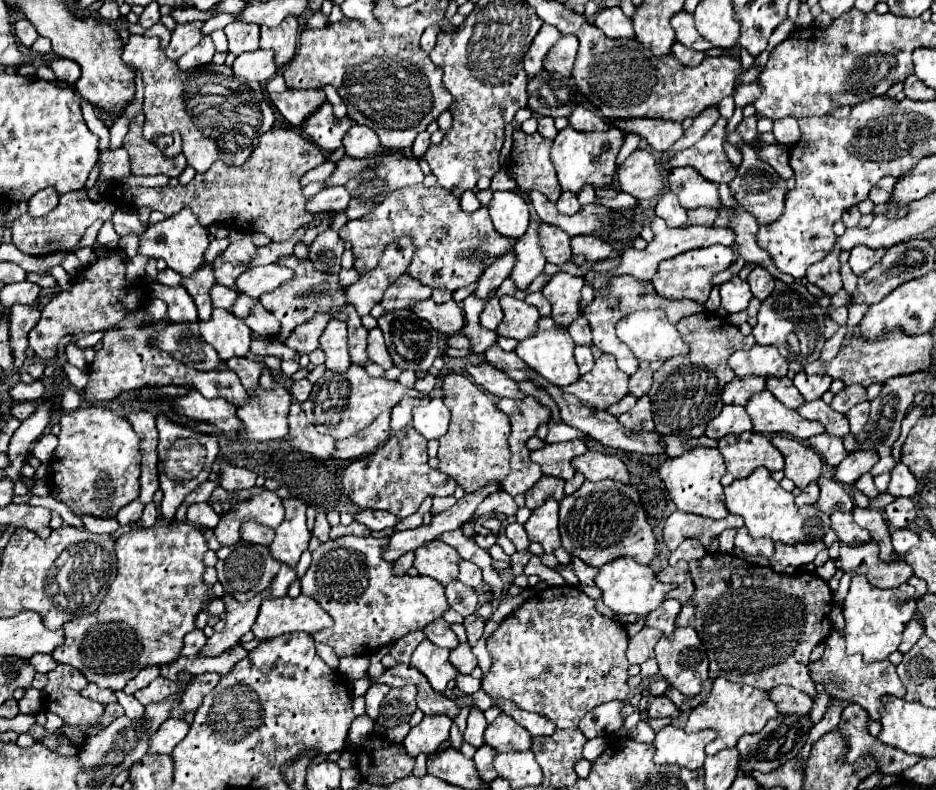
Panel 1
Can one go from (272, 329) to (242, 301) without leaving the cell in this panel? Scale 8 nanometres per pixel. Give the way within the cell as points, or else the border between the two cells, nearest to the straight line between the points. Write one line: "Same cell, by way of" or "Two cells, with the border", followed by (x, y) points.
Two cells, with the border (245, 322), (245, 319), (247, 319), (248, 316), (250, 316), (251, 310), (255, 308), (255, 305), (258, 302)

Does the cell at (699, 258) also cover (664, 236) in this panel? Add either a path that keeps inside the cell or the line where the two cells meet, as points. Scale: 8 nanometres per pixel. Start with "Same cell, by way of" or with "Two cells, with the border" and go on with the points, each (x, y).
Two cells, with the border (654, 277), (658, 266), (665, 259), (675, 258), (677, 255), (685, 253), (685, 251), (710, 247), (716, 244), (726, 245), (735, 249)

